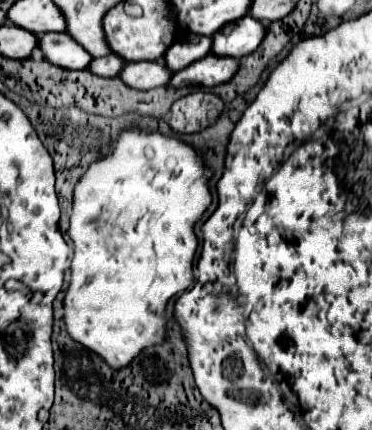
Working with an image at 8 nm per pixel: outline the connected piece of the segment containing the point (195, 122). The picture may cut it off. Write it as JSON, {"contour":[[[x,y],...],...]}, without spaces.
{"contour":[[[193,92],[179,98],[171,106],[169,126],[177,134],[201,132],[207,126],[215,124],[221,110],[223,110],[223,102],[219,96],[211,92]]]}

